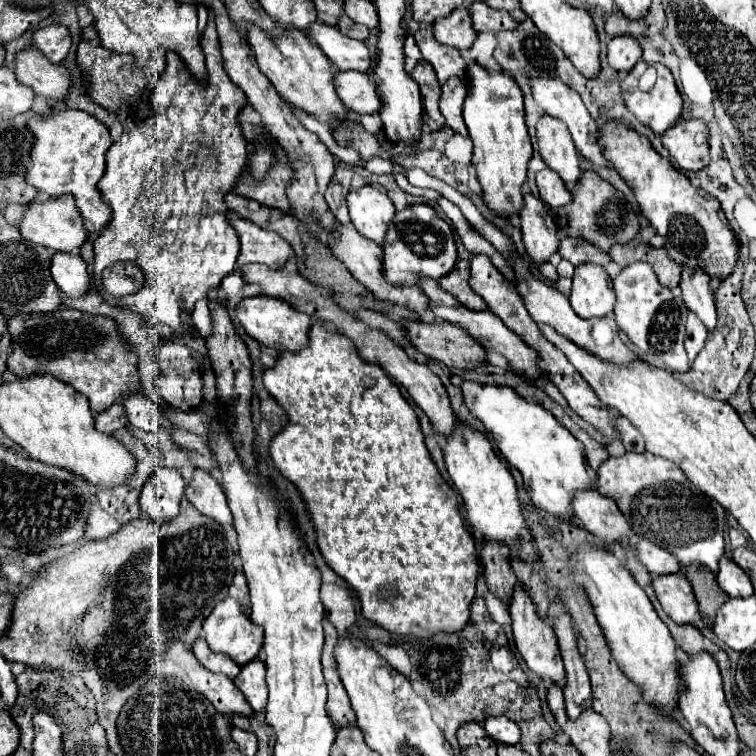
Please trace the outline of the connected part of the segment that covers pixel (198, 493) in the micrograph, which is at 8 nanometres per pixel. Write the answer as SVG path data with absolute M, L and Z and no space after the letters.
M195 469L193 479L185 489L185 495L197 511L215 519L223 527L233 527L233 517L227 507L225 493L221 485L211 475L207 475L207 471Z

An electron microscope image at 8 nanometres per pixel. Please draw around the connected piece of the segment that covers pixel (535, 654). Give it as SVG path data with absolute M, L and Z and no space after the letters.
M519 583L511 595L511 603L509 603L509 613L513 619L513 637L515 637L515 645L519 649L519 653L523 655L525 663L529 669L533 669L539 677L543 677L547 683L557 683L559 687L565 687L565 669L563 669L563 659L559 655L559 647L557 647L557 637L555 631L549 623L545 623L539 615L537 615L537 607L531 601L531 597L527 595L525 587Z

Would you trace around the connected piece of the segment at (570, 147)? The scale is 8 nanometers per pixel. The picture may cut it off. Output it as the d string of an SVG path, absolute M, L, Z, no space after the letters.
M543 115L537 121L537 145L543 161L559 173L559 177L569 183L577 181L581 175L579 153L567 135L567 125L551 115Z

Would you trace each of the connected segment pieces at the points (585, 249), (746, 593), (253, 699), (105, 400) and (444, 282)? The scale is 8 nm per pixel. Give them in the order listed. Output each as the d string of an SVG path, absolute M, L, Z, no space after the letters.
M563 237L561 245L559 245L559 255L567 261L571 261L573 265L579 263L597 263L597 265L607 265L611 259L607 253L599 251L593 243L587 243L585 239L573 239L573 237Z
M723 555L723 559L719 561L717 583L729 597L751 597L753 595L753 585L749 581L749 577L727 555Z
M253 659L251 663L241 667L241 673L233 679L239 691L245 695L247 703L253 711L261 713L267 705L267 683L265 683L265 667L261 659Z
M59 307L59 311L53 313L19 313L17 317L9 319L9 333L13 335L13 355L7 361L11 373L15 373L17 377L51 373L59 381L65 381L79 393L87 395L93 413L103 413L105 409L109 409L113 403L119 401L119 395L123 395L123 391L141 391L143 387L137 367L137 353L127 347L123 335L119 337L113 319L107 319L103 315L83 315L83 311Z
M459 259L451 269L451 275L445 275L443 279L439 279L439 285L445 291L449 291L455 299L459 299L467 309L473 309L473 311L487 309L485 301L469 287L467 279L469 279L469 261Z

